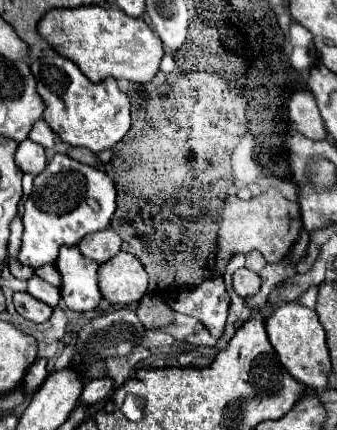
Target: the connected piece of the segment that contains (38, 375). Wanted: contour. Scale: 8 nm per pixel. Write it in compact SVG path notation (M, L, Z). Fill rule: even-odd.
M40 358L40 360L36 360L28 368L28 374L24 376L24 390L26 390L26 394L32 394L46 380L46 376L48 376L48 372L46 372L46 360Z

